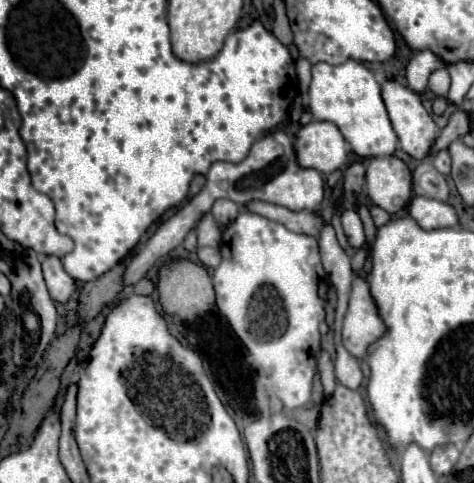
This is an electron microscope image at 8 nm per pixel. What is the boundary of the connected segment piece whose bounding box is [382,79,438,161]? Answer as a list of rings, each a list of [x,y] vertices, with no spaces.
[[[384,79],[382,81],[382,99],[384,99],[384,105],[388,109],[392,127],[398,135],[400,149],[406,151],[410,157],[414,157],[416,161],[424,159],[430,153],[434,139],[438,137],[438,127],[432,121],[432,117],[428,115],[428,111],[424,109],[424,105],[420,103],[420,97],[416,93],[412,93],[410,89],[406,89],[402,83],[398,83],[394,79]]]

